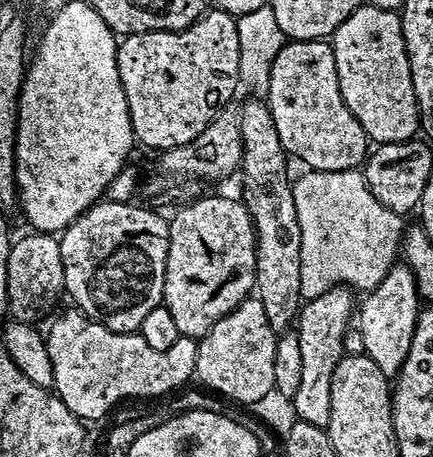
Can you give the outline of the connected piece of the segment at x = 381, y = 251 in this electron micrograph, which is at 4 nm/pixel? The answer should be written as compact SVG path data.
M352 168L302 173L298 180L296 177L292 181L301 235L299 286L302 297L305 300L319 298L332 288L342 286L361 294L370 292L383 282L387 270L398 259L403 217L387 210L387 206L371 194L364 171Z

